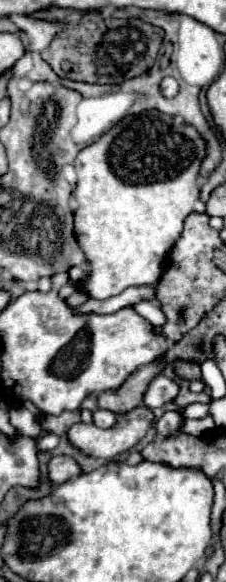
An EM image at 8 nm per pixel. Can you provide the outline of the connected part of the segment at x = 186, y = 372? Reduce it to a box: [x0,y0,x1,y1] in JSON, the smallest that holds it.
[173,361,201,381]

